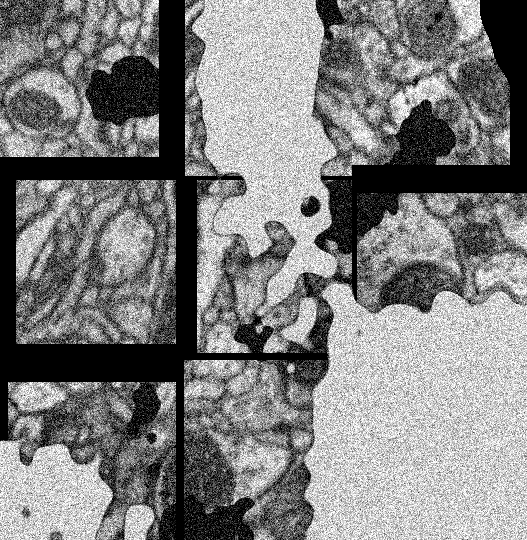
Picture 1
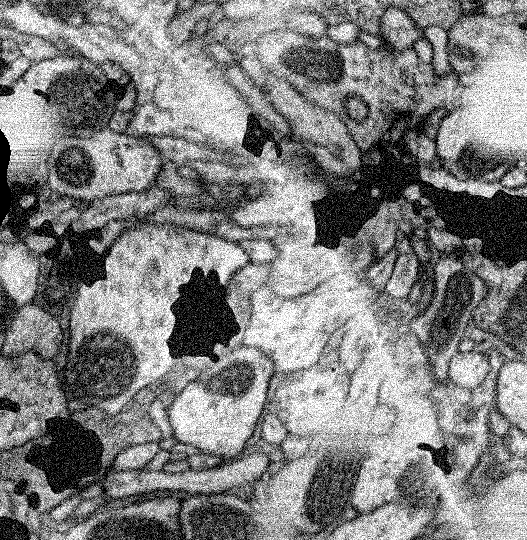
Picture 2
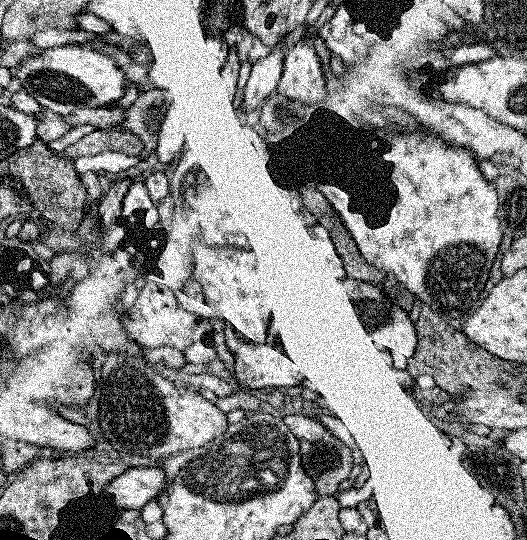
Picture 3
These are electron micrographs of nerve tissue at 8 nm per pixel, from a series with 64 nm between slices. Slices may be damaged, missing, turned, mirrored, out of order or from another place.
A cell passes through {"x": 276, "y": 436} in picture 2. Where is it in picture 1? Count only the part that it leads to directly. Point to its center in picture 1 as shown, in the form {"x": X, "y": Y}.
{"x": 245, "y": 380}

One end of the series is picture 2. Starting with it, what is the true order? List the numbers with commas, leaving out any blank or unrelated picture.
2, 3, 1

